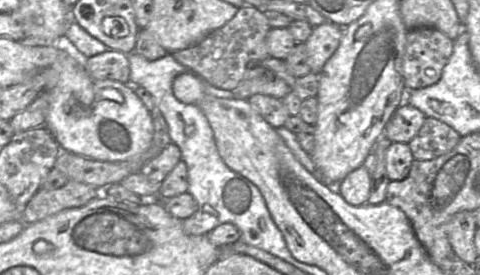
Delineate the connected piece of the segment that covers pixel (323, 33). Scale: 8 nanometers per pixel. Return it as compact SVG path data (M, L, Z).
M328 21L313 28L309 38L305 41L308 65L313 74L319 74L325 63L337 50L343 28Z

